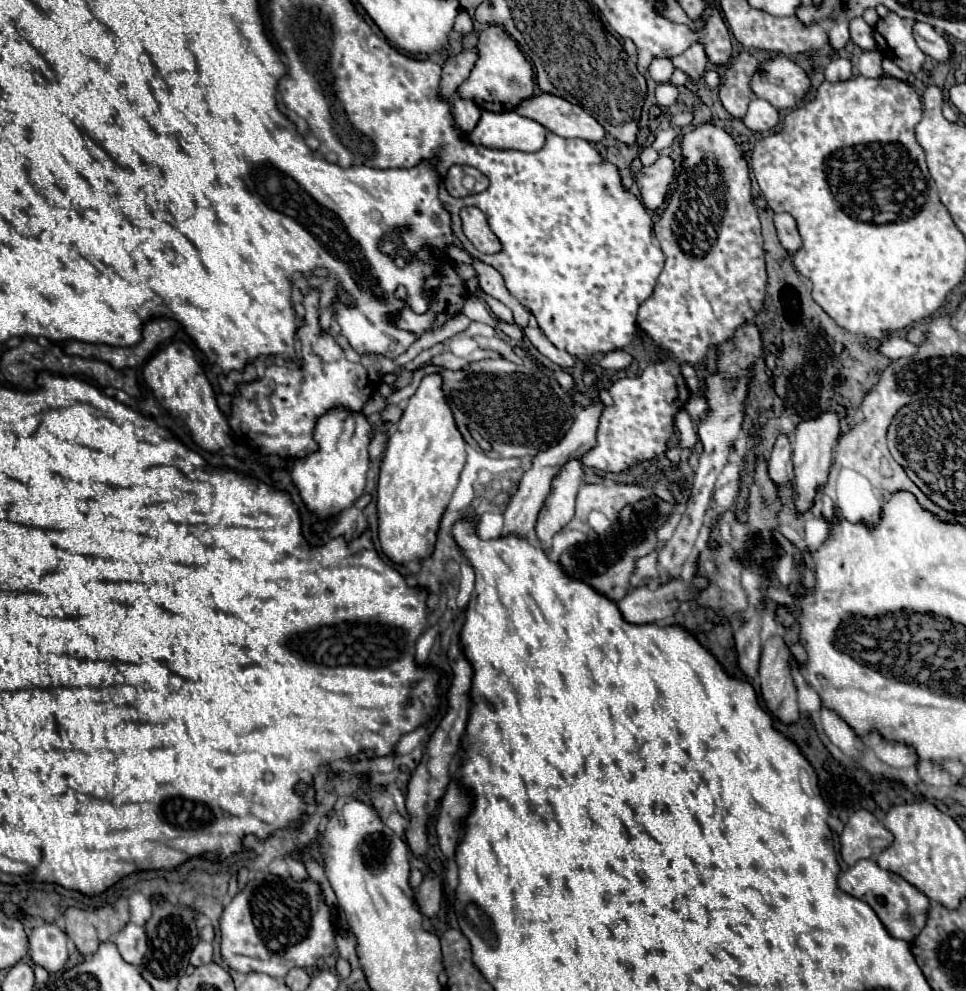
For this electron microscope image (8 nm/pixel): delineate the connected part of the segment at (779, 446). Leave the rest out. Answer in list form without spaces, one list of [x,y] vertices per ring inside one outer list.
[[[778,434],[770,456],[770,478],[776,484],[788,484],[788,462],[792,460],[792,446],[786,434]]]

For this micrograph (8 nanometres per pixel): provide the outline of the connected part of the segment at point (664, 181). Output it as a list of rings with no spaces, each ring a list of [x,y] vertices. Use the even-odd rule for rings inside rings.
[[[660,156],[650,166],[642,166],[636,176],[642,204],[648,210],[656,210],[664,202],[664,196],[672,180],[674,180],[674,162],[668,156]]]

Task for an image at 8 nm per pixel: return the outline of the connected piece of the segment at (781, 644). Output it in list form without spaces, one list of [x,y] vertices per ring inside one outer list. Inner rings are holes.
[[[772,636],[762,650],[760,660],[760,694],[766,708],[782,722],[798,720],[796,688],[790,676],[790,650],[784,636]]]

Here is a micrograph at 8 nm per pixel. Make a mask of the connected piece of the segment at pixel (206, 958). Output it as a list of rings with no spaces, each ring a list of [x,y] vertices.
[[[198,942],[196,948],[192,950],[190,964],[202,966],[202,964],[210,964],[210,962],[212,962],[212,944],[210,942]]]

